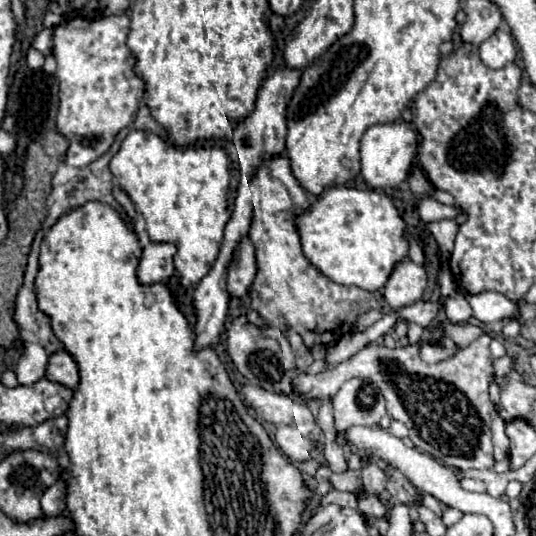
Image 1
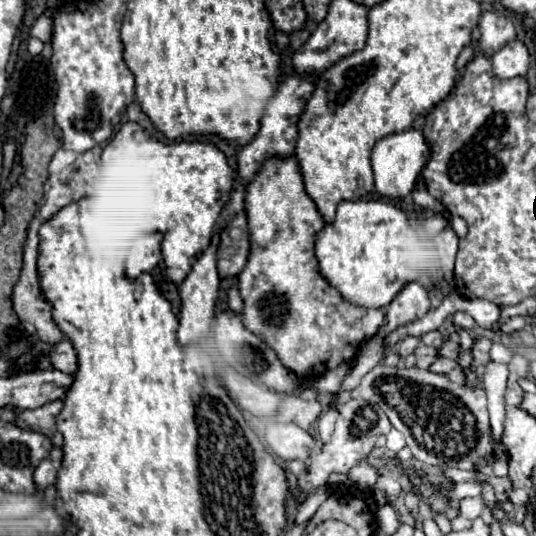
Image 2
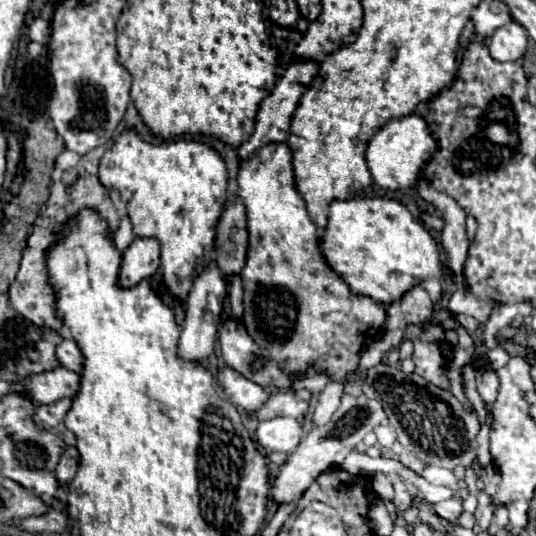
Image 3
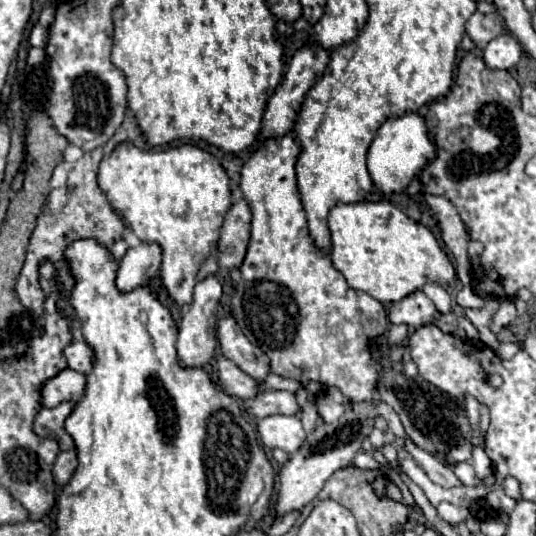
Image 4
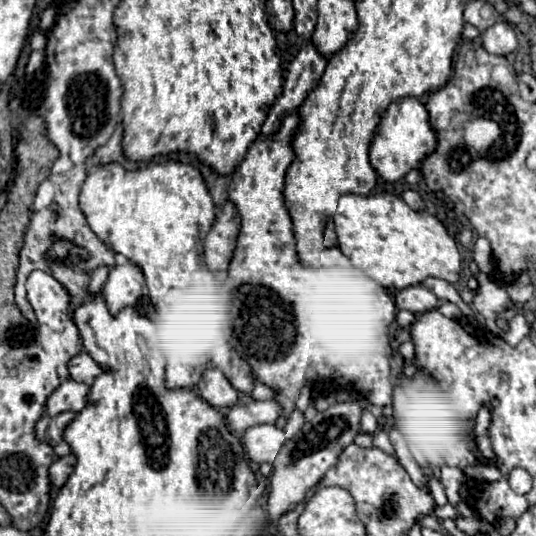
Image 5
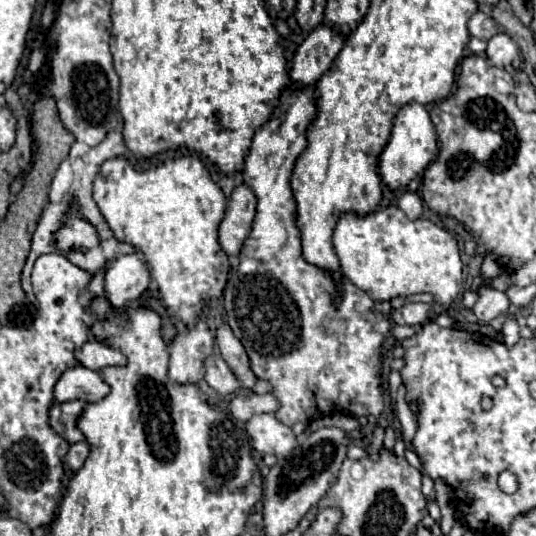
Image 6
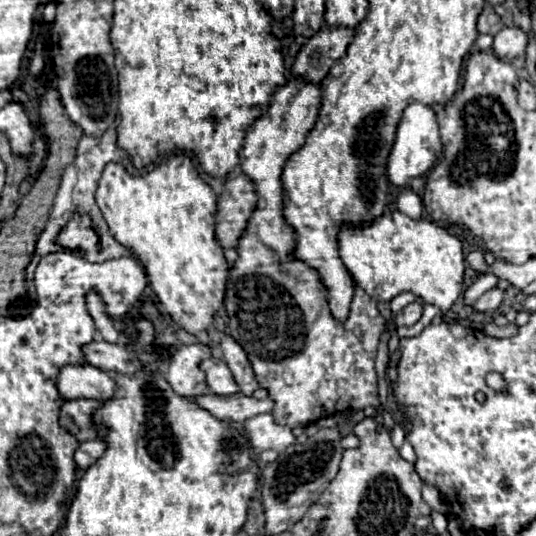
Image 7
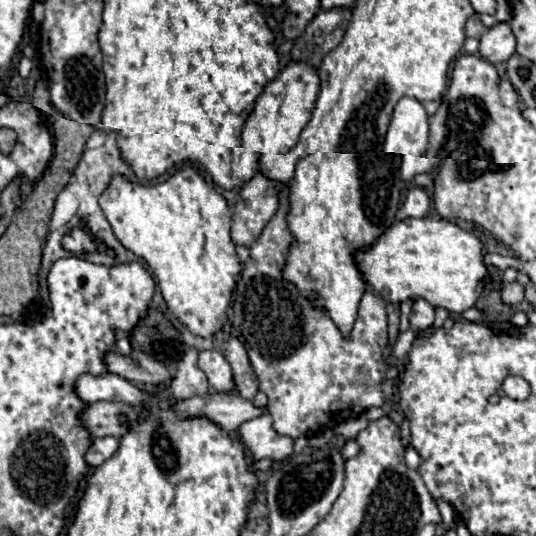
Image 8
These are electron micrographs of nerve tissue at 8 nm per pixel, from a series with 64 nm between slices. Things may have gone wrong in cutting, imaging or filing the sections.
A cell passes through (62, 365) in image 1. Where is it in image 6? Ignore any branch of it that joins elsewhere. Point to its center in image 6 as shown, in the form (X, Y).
(96, 356)

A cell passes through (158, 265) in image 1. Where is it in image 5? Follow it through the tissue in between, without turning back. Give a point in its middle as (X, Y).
(124, 288)

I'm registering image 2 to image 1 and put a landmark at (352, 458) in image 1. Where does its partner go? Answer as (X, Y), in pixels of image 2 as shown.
(353, 477)

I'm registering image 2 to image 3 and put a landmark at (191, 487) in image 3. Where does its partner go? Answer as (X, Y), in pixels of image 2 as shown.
(194, 489)

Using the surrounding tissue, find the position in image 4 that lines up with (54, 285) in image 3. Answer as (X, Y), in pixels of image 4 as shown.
(58, 282)

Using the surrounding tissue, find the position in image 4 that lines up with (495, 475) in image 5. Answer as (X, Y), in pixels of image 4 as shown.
(485, 478)

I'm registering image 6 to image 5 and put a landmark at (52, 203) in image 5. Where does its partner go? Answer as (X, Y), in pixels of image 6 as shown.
(68, 186)

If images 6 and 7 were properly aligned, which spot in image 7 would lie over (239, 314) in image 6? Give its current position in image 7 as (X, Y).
(243, 320)

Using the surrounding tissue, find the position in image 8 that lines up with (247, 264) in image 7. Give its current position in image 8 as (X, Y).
(258, 266)

